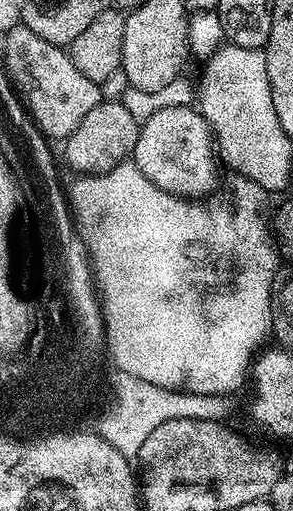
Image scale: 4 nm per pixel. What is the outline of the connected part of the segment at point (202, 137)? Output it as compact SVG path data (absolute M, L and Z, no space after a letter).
M169 105L166 109L157 109L149 118L140 122L137 130L137 142L131 154L132 164L143 171L163 191L173 193L177 197L186 199L204 198L204 193L209 192L217 183L218 158L215 156L213 130L204 115L196 108L188 109L185 105Z

